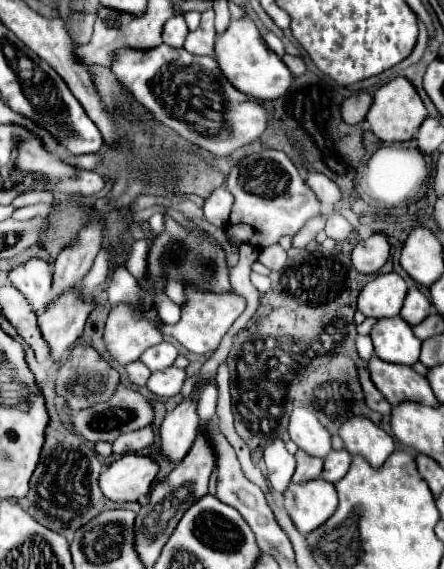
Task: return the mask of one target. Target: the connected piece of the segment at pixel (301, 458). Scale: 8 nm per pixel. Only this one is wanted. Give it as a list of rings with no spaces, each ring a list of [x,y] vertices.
[[[298,450],[296,452],[296,472],[294,472],[294,482],[308,482],[320,478],[322,472],[322,460],[308,456],[306,452]]]

